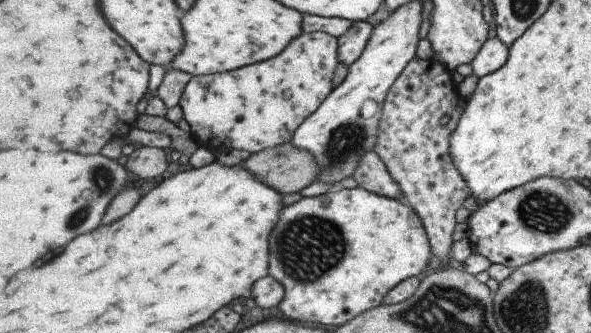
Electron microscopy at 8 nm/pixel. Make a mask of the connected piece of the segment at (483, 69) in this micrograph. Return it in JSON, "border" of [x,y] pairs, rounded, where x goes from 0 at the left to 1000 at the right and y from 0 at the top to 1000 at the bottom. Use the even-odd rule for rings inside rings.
{"border":[[[836,108],[819,132],[810,168],[797,189],[800,219],[809,234],[836,219],[856,195],[861,171],[861,138],[841,108]]]}

